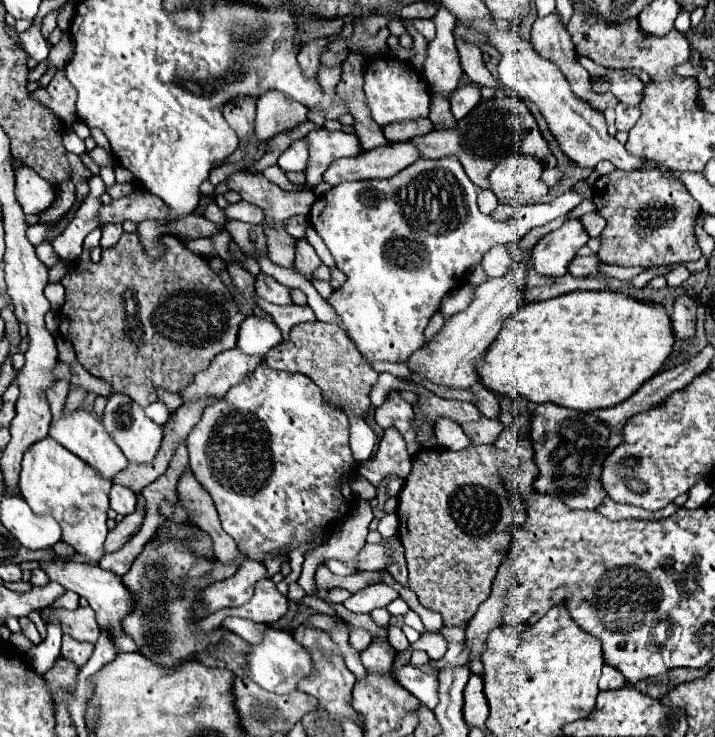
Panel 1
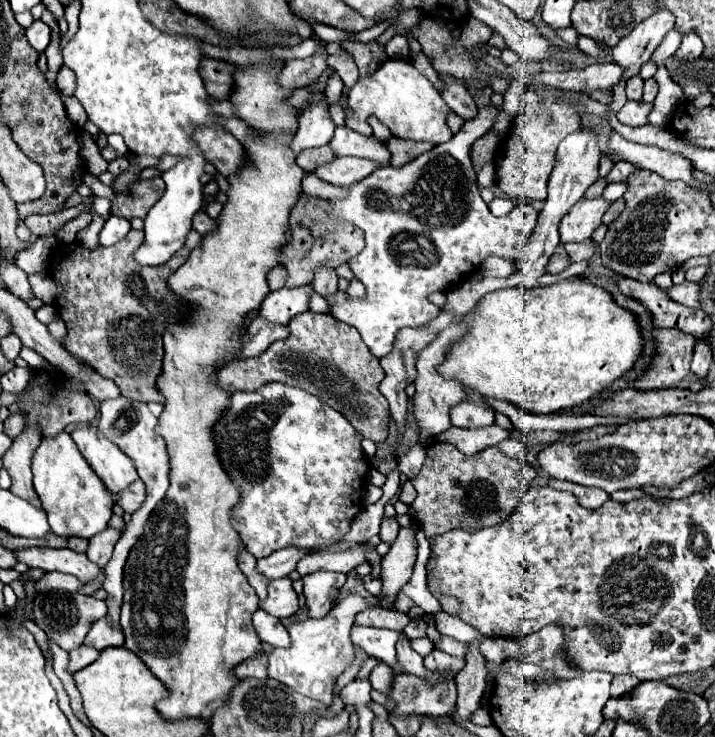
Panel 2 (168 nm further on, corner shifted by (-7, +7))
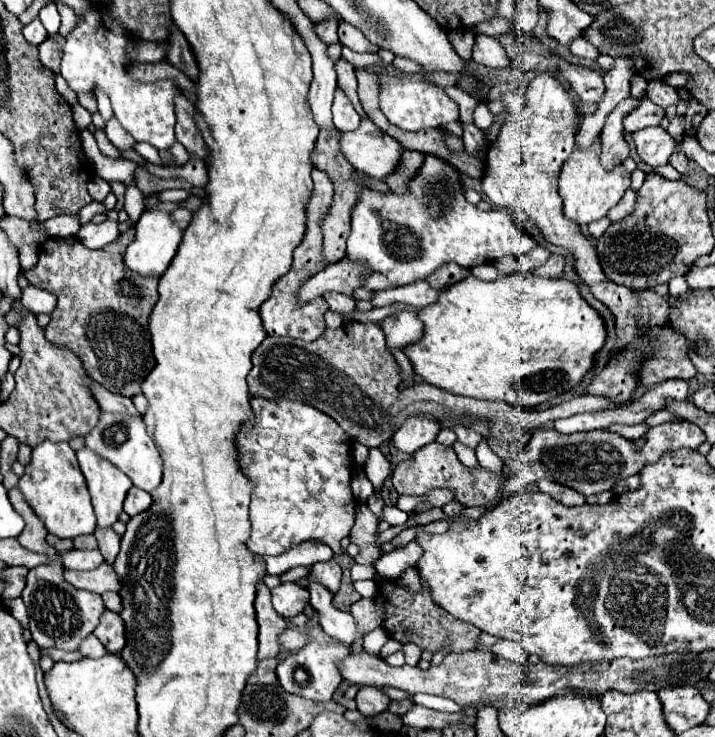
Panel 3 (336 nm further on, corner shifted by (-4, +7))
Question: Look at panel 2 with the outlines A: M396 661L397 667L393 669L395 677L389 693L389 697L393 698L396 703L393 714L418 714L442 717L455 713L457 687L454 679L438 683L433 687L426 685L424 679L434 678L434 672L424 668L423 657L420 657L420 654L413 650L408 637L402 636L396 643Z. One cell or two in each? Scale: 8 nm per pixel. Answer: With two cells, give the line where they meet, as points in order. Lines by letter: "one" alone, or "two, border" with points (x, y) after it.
A: two, border (395, 675), (408, 673), (417, 675), (423, 680)

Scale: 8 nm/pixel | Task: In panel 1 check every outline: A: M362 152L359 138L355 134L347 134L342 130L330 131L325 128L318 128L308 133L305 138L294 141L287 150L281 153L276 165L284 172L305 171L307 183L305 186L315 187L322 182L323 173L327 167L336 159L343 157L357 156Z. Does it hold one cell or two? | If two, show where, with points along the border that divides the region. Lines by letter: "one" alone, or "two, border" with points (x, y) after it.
A: two, border (304, 138), (308, 155), (305, 171)

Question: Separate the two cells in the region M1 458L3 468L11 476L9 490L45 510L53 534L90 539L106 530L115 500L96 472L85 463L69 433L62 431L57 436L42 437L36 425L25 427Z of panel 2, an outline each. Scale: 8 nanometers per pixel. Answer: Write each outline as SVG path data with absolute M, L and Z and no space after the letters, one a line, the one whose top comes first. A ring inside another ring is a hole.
M36 425L25 427L11 447L2 456L3 468L10 474L12 486L9 490L15 496L42 509L38 494L34 491L31 463L34 451L42 442L42 433Z
M62 431L57 436L42 437L30 466L34 491L38 494L42 509L46 511L53 534L69 539L90 539L106 530L115 500L109 495L109 490L101 483L96 472L85 463L69 433Z

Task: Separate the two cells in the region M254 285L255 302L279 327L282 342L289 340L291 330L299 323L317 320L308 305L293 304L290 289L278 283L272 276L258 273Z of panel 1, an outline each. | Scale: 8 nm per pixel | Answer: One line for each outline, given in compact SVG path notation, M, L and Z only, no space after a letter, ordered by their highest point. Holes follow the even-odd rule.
M258 273L255 280L255 291L259 299L275 305L291 305L293 303L290 289L278 283L272 276Z
M254 293L254 299L258 306L268 313L271 320L279 327L281 331L282 342L287 342L290 338L290 332L293 327L299 323L308 323L316 321L316 315L308 305L275 305L263 301Z

